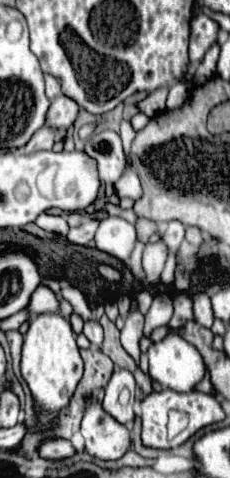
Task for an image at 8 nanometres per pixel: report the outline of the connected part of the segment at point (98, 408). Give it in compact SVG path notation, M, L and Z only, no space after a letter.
M89 400L85 416L81 422L81 434L85 438L85 448L93 458L99 460L119 460L129 448L131 438L125 424L119 424L109 416L97 400Z

